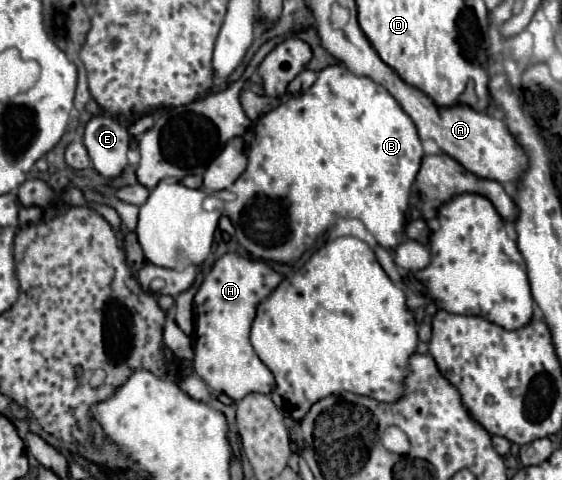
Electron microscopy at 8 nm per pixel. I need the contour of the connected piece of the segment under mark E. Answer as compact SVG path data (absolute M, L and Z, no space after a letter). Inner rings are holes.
M93 117L85 127L83 143L89 151L93 167L103 177L113 179L121 175L129 163L127 151L131 147L131 133L117 117Z

